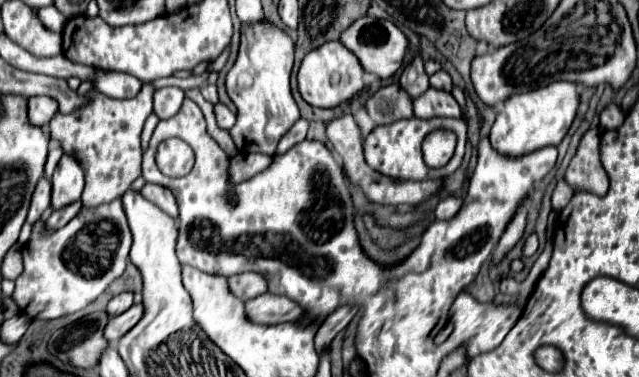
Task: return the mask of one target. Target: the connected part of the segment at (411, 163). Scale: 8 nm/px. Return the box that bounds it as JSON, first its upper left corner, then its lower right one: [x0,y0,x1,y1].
[363,117,467,181]

